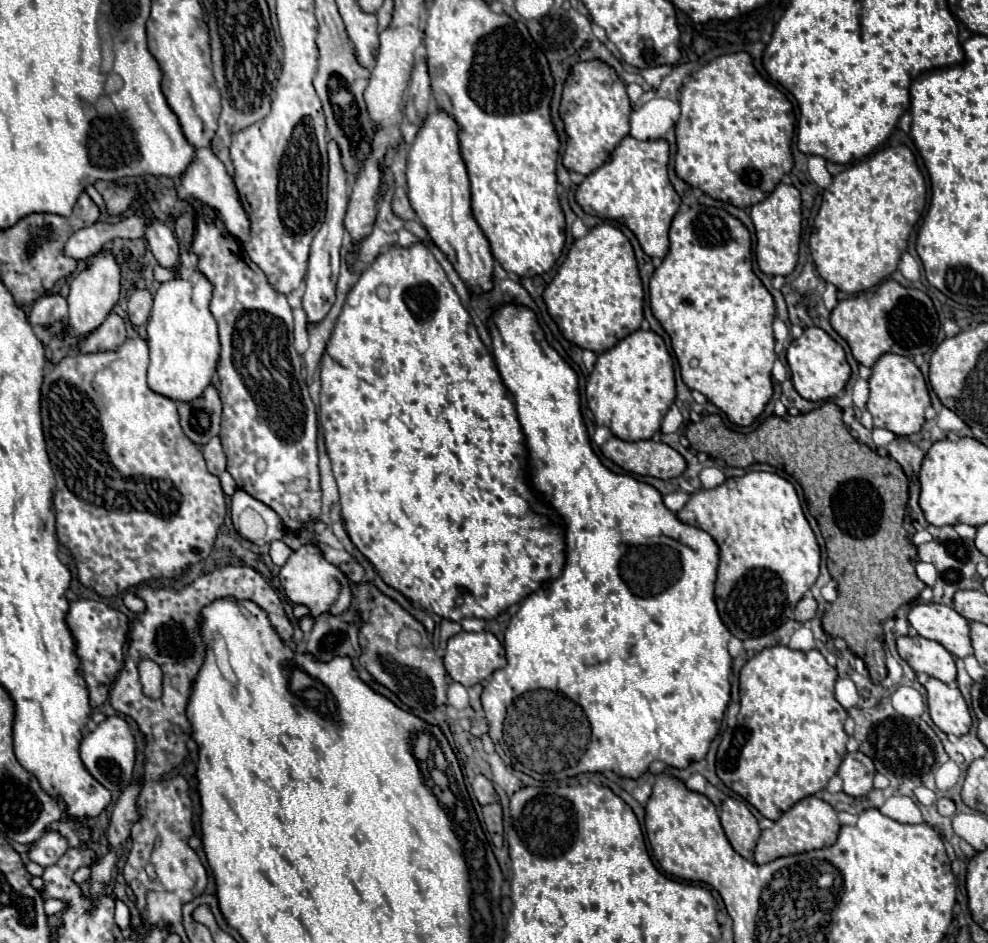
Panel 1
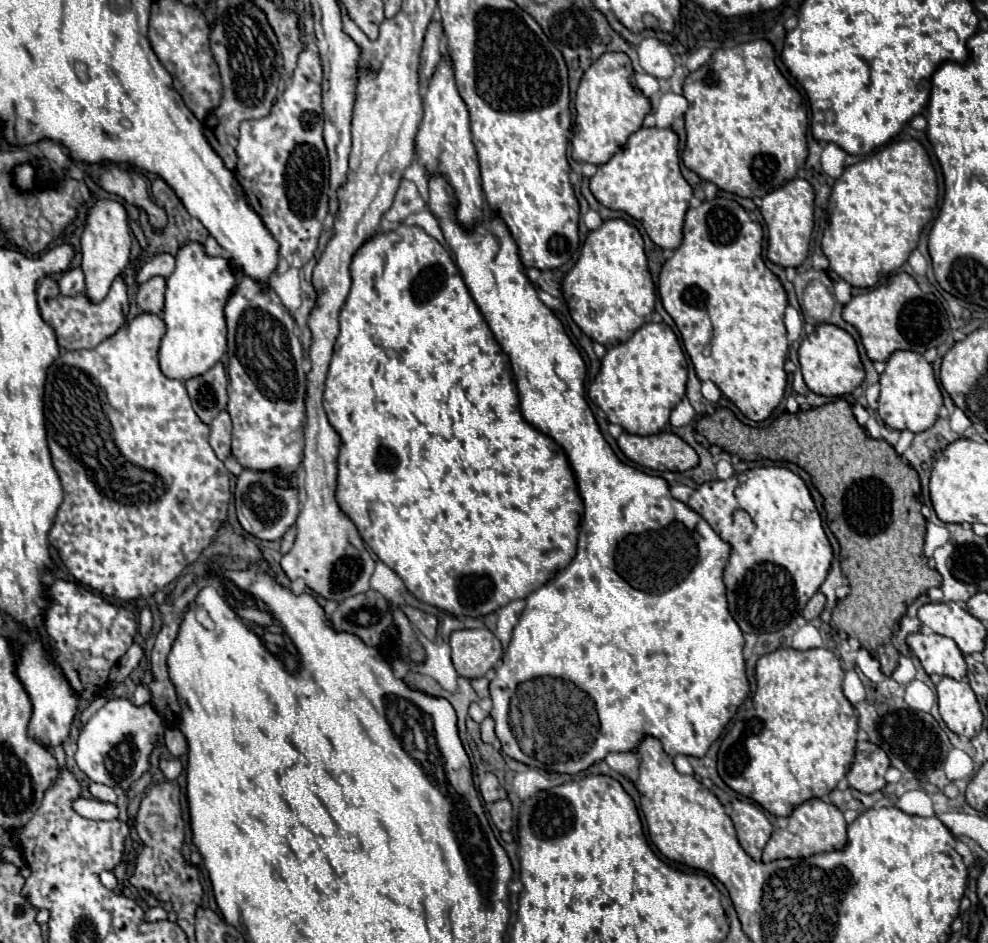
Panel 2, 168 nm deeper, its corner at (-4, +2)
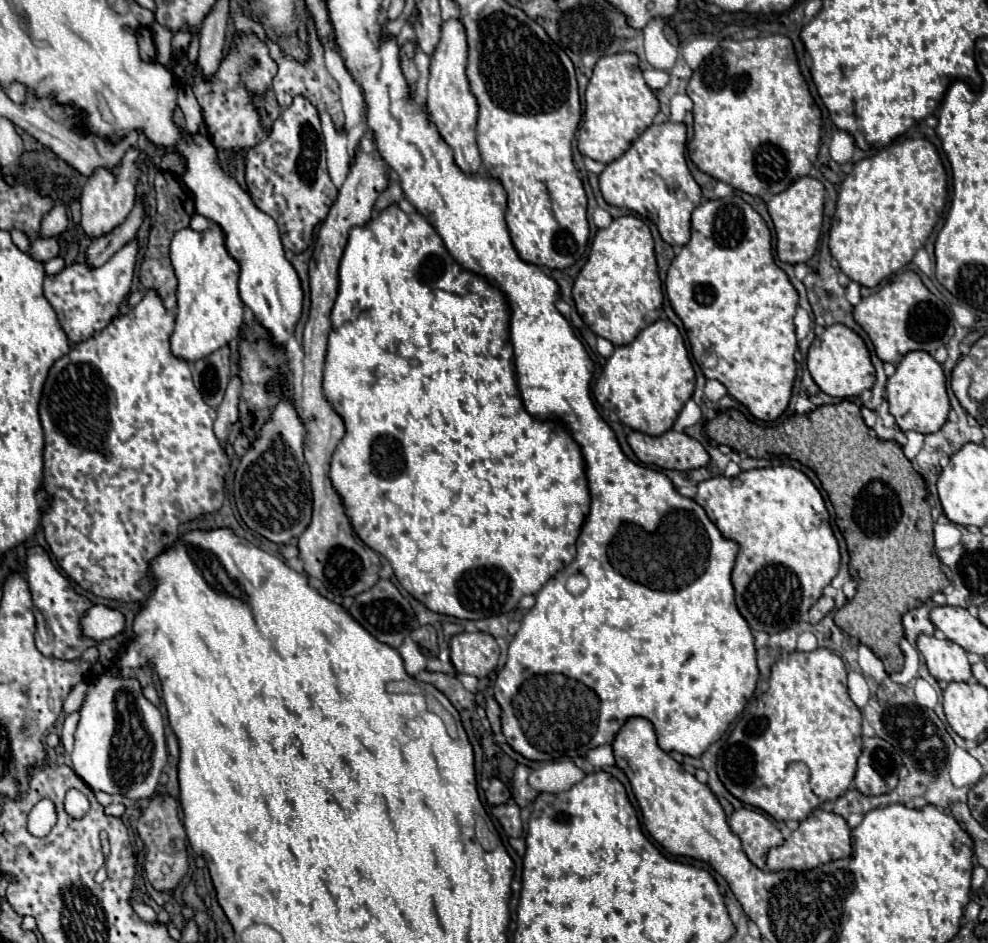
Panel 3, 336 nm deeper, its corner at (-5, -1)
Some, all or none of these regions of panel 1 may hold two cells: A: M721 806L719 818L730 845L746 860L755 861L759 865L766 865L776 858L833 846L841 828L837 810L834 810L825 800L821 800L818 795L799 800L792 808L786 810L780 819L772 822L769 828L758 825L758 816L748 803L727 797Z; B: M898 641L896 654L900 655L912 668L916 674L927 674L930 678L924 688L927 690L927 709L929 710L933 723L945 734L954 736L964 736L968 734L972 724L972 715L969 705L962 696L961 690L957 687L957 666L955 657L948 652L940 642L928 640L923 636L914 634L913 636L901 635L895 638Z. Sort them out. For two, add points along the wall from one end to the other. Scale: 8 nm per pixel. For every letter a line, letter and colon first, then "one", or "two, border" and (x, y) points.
A: two, border (762, 828), (753, 850), (755, 860)
B: two, border (930, 677), (937, 677), (946, 683), (955, 684)

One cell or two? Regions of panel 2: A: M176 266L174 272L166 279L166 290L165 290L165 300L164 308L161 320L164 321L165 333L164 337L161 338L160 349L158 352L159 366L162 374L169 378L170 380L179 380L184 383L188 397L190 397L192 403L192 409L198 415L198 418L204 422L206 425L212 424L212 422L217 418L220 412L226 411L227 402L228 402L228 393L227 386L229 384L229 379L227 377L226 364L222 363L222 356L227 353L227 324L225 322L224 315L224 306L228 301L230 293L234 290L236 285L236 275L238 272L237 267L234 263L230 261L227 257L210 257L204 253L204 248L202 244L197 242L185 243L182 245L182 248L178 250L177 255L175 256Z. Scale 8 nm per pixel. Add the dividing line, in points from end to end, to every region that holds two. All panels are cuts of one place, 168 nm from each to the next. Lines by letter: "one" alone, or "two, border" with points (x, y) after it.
A: two, border (221, 361), (216, 362), (201, 375), (191, 377), (183, 382)

